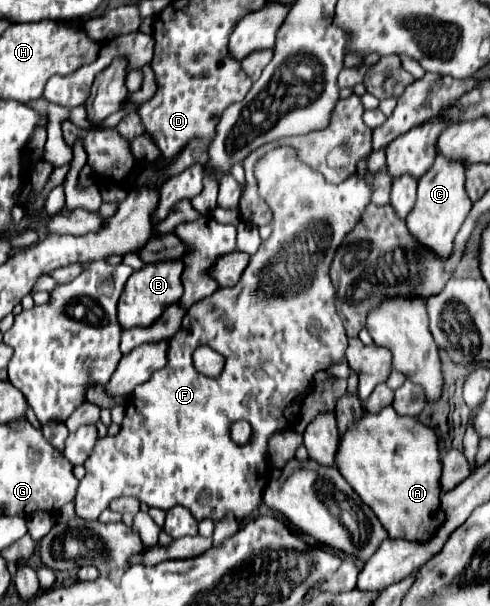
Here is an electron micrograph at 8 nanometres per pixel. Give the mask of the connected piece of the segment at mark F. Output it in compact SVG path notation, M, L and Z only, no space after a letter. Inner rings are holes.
M278 146L270 152L266 152L258 162L256 162L256 168L254 168L254 176L258 180L258 192L264 200L268 200L268 206L272 208L272 236L268 240L262 242L262 246L258 248L258 252L250 258L250 264L246 266L240 282L232 288L218 288L212 296L196 302L194 306L190 306L184 314L184 322L180 326L180 330L168 340L168 362L164 368L156 370L156 374L152 374L152 378L140 386L136 386L136 390L132 392L132 396L128 398L126 402L126 416L124 416L124 422L122 422L122 428L116 436L106 436L102 440L96 442L90 458L84 462L84 468L86 468L86 476L80 480L80 486L78 486L78 494L76 494L76 516L78 518L84 518L84 520L98 520L100 512L108 508L110 500L116 498L116 496L134 496L138 498L140 502L148 504L148 506L154 506L154 508L162 508L162 510L170 510L172 506L176 504L182 504L186 508L190 508L190 512L194 514L194 518L198 518L198 522L202 522L204 518L210 518L214 524L218 524L228 512L234 514L236 522L242 524L246 516L250 516L260 504L262 504L262 492L270 480L270 464L268 464L268 438L272 438L272 434L280 432L280 430L286 430L288 426L292 426L298 416L300 416L300 406L302 406L302 400L312 392L312 386L314 386L314 374L318 370L326 370L328 366L332 366L334 362L340 362L344 358L344 350L348 346L348 338L346 338L346 332L344 332L344 326L342 326L342 320L340 316L336 314L336 288L330 280L330 274L328 274L328 268L332 264L332 258L340 246L340 242L344 240L344 236L356 226L356 222L360 222L362 218L362 212L364 208L370 204L370 198L372 198L372 180L374 180L374 174L372 172L366 172L364 178L358 178L358 174L354 172L348 180L340 182L340 184L330 184L324 180L324 176L310 168L306 162L302 162L298 156L296 156L296 150L294 148L288 148L288 146ZM302 232L302 274L296 274L296 276L302 276L302 280L298 278L292 280L292 278L286 278L286 276L292 276L288 274L286 270L288 268L282 268L282 262L286 264L286 260L296 260L300 262L300 258L288 258L284 256L284 252L288 250L290 242L294 240L294 236ZM280 264L280 280L278 278L270 278L270 270L274 270L274 266ZM198 346L210 346L212 350L216 350L218 354L224 356L224 370L220 372L218 378L210 378L210 376L204 376L200 372L196 372L194 368L194 362L192 362L192 352L198 348ZM236 420L246 420L250 422L252 426L252 436L250 436L250 442L244 444L244 446L238 446L232 442L230 438L230 424L236 422Z

